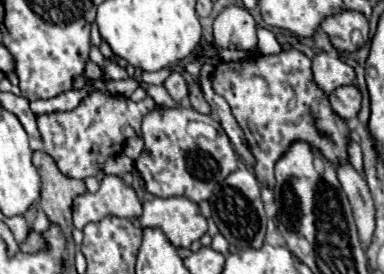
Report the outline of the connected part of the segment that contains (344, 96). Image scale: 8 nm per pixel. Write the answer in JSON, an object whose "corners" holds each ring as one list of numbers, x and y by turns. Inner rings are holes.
{"corners":[[340,86,336,88,330,96,330,104,332,104,332,110,344,118,344,120,350,120,354,116,358,116,360,112,360,102,362,102,362,94,356,86]]}

